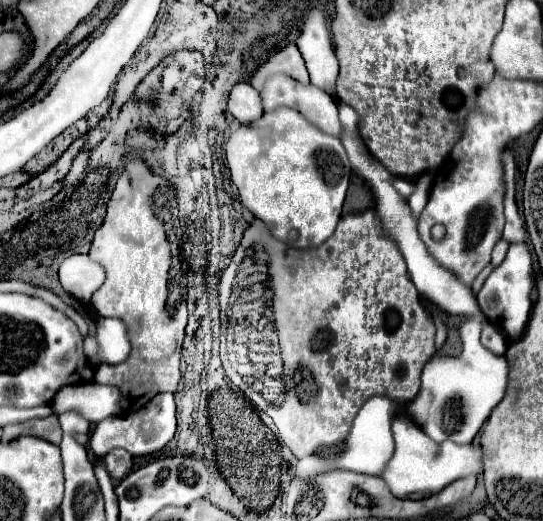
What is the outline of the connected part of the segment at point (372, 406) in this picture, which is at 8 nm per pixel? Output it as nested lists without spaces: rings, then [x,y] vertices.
[[[371,397],[357,413],[355,421],[353,421],[353,427],[351,427],[351,433],[345,441],[345,451],[337,457],[331,457],[331,459],[323,459],[323,457],[305,457],[297,463],[297,469],[295,469],[295,479],[313,479],[315,475],[319,473],[325,473],[325,471],[333,471],[333,469],[345,469],[345,471],[353,471],[353,473],[361,473],[361,475],[373,475],[373,477],[379,477],[389,459],[393,457],[395,453],[395,445],[393,445],[393,433],[391,433],[391,423],[393,423],[393,417],[401,411],[401,407],[387,399],[387,397]]]

